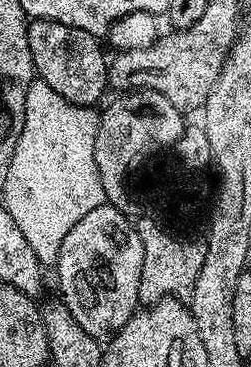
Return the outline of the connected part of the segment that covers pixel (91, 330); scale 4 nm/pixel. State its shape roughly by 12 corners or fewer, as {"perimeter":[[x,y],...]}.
{"perimeter":[[116,206],[69,228],[61,301],[110,340],[140,305],[141,240]]}

